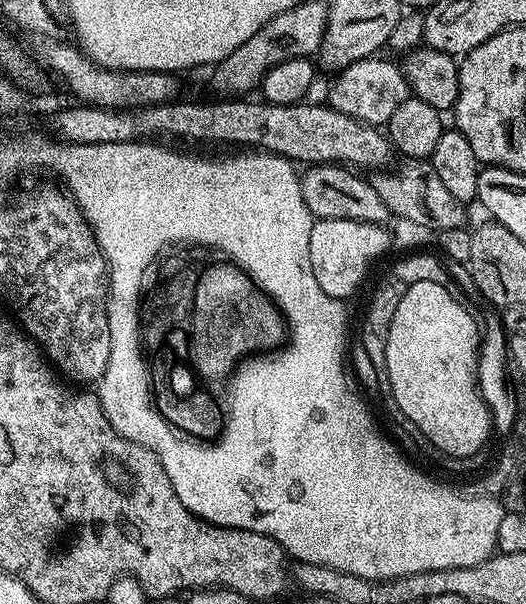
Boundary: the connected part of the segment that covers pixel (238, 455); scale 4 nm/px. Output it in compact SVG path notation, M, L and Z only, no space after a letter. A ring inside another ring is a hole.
M137 142L134 144L71 144L65 143L64 147L64 180L67 191L70 193L77 206L82 210L82 214L86 218L86 222L90 226L90 230L96 235L98 246L104 255L104 261L108 263L108 325L110 326L110 358L106 362L106 370L100 376L98 381L98 395L100 405L106 414L106 418L110 422L110 426L114 426L114 430L122 438L126 438L135 444L146 446L158 459L162 462L162 466L166 470L166 474L170 478L170 486L174 490L174 494L178 494L178 498L182 502L182 506L186 506L186 510L190 510L200 520L205 520L207 524L217 524L223 528L241 528L242 530L250 530L258 534L266 534L273 536L279 544L286 549L289 557L293 556L293 561L303 562L305 564L321 564L327 568L337 568L340 572L346 574L354 574L358 578L366 578L367 580L397 580L399 576L409 576L410 574L418 574L419 572L433 572L434 570L450 570L451 568L469 568L475 564L481 564L485 558L482 553L482 538L487 538L490 534L494 534L494 525L500 524L500 508L492 505L492 500L455 500L451 492L439 492L432 488L433 481L428 476L421 478L416 475L415 463L407 464L404 456L376 429L376 424L372 421L372 416L368 413L366 405L360 401L358 393L352 389L352 384L348 381L348 376L344 373L344 331L348 328L348 316L344 313L346 307L345 301L338 298L330 298L330 294L326 294L326 290L322 290L322 286L318 286L318 278L314 278L314 270L310 266L310 230L314 223L314 217L308 208L304 206L302 198L302 186L300 185L301 173L298 171L297 165L293 161L288 160L284 156L273 156L270 152L263 150L240 150L237 156L191 156L188 152L175 152L172 148L163 148L160 142ZM164 240L209 240L212 244L220 244L220 248L228 248L228 252L232 252L232 256L236 256L236 260L240 260L240 264L244 264L244 268L248 268L252 272L252 276L256 276L256 280L260 280L260 284L265 284L273 294L276 300L280 300L280 304L284 304L284 308L288 308L288 316L292 316L292 328L296 328L296 341L294 342L294 350L284 352L280 356L272 356L265 360L255 360L253 364L241 363L239 367L231 373L230 387L226 393L227 399L232 399L232 409L229 407L226 412L224 425L228 427L228 436L224 439L224 444L220 444L216 448L203 448L201 444L192 444L192 440L180 440L180 436L176 436L176 432L172 432L172 428L168 428L164 424L164 420L160 420L160 409L152 395L150 386L144 380L144 364L140 364L140 356L136 352L136 299L140 297L140 291L144 285L142 274L144 268L148 268L148 260L152 260L152 252L156 252L156 248L160 248L160 244L164 244Z

